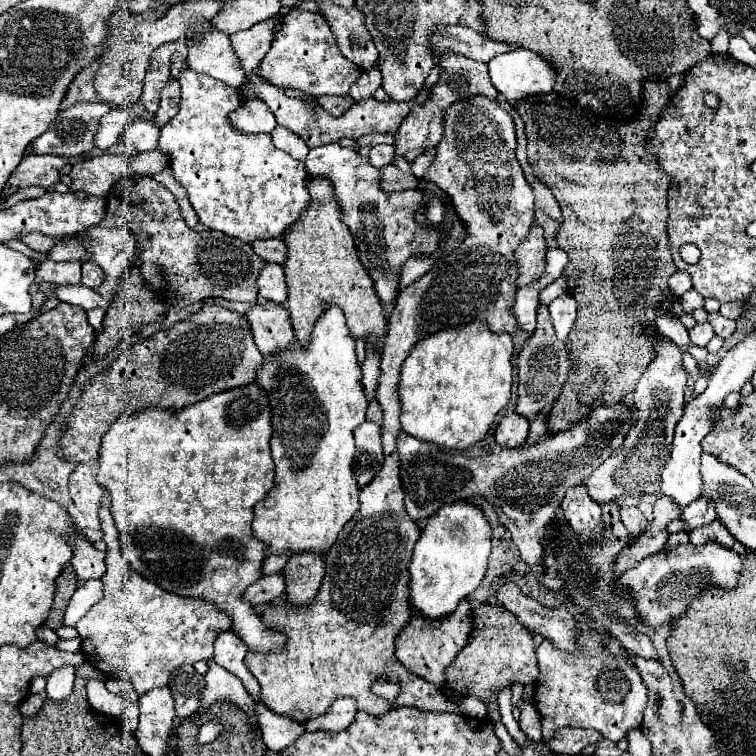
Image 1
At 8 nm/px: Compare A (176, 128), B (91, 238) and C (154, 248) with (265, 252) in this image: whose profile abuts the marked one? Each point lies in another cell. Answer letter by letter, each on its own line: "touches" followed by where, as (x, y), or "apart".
A: touches (266, 239)
B: apart
C: touches (257, 253)

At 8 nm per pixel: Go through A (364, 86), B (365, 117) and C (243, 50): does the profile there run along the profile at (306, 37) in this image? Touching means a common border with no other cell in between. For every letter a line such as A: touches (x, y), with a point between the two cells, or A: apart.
A: touches (355, 82)
B: touches (267, 81)
C: touches (271, 42)

